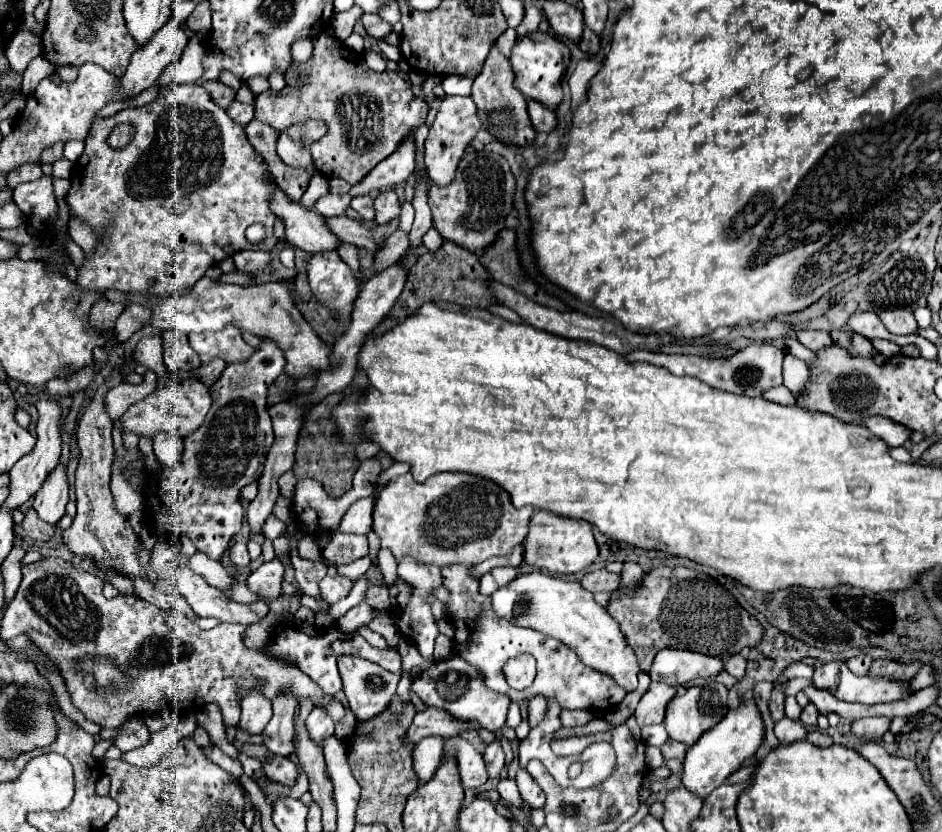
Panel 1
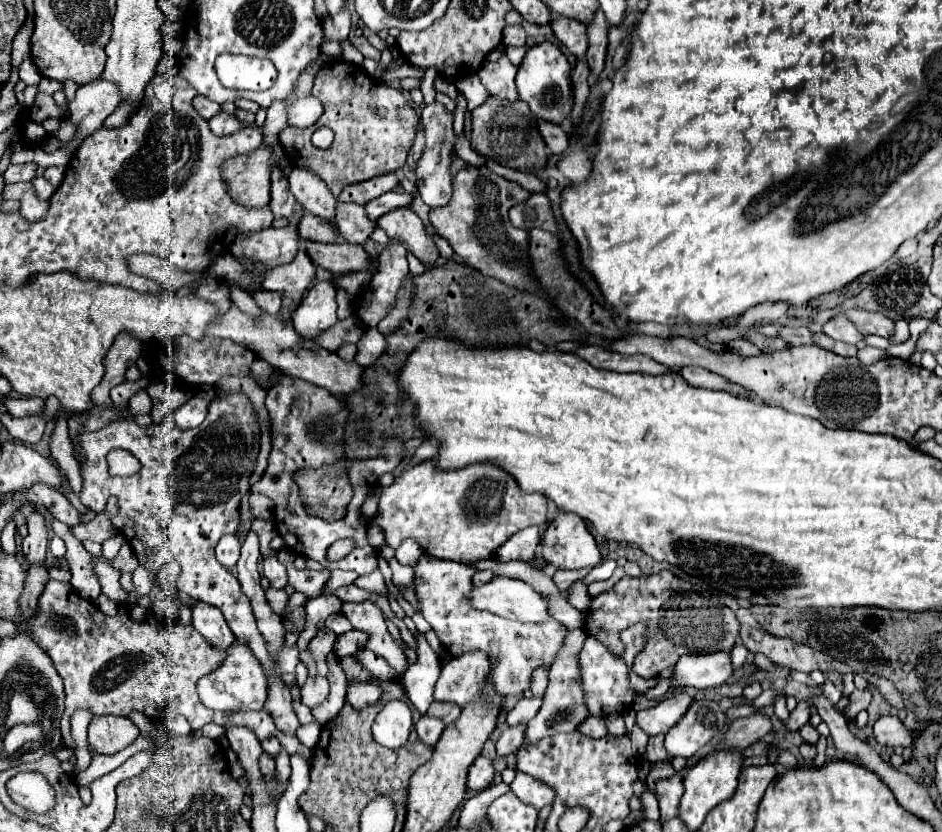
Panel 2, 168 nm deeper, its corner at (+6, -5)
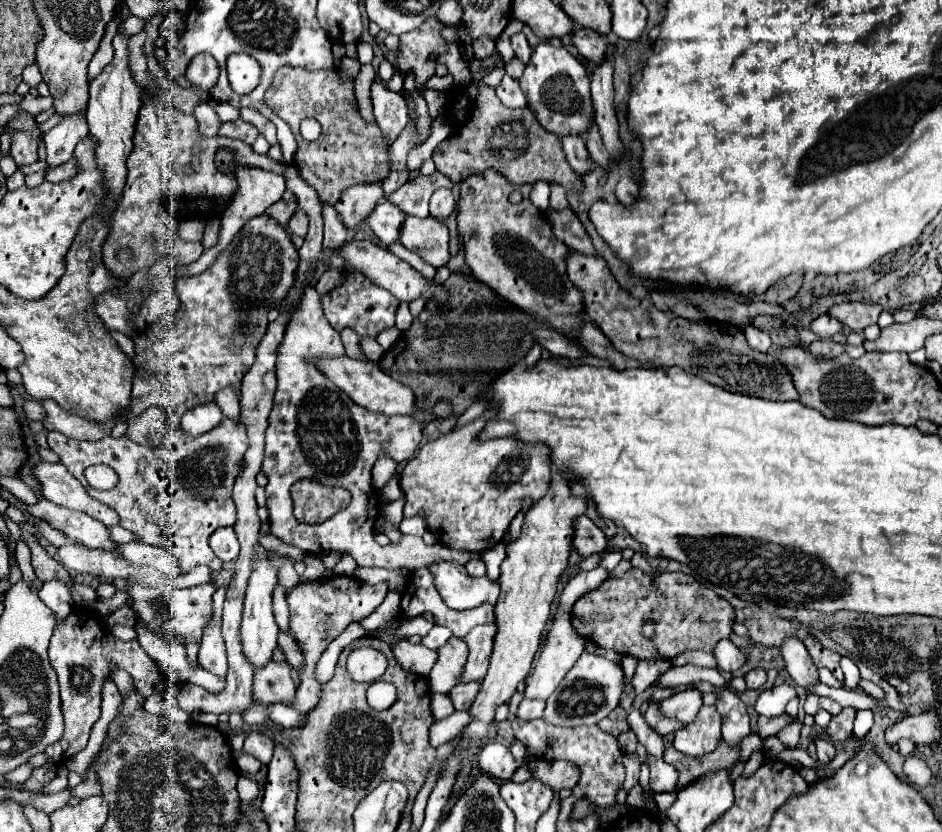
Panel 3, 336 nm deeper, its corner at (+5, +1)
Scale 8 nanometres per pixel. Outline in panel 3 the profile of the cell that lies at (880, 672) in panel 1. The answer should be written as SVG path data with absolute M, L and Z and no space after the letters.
M843 708L841 714L837 714L837 716L831 718L829 726L823 728L823 732L825 732L833 742L843 742L843 740L851 738L853 720L855 720L855 710L853 710L853 708Z

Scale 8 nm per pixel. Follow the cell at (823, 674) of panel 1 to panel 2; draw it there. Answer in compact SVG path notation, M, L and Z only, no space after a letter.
M802 700L802 702L798 702L796 710L794 710L794 712L790 714L790 718L786 720L786 726L788 726L790 730L798 730L802 724L806 724L806 722L808 722L810 712L812 712L810 700Z

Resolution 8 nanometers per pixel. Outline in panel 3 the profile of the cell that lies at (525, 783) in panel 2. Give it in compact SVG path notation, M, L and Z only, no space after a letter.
M533 760L531 770L535 778L549 784L553 790L573 788L579 780L579 766L565 760L557 760L553 764L547 764L545 760Z

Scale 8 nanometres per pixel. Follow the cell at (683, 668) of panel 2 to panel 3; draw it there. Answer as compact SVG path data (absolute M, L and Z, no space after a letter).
M721 640L713 654L717 658L717 668L725 672L735 672L747 662L745 652L741 652L731 640Z

